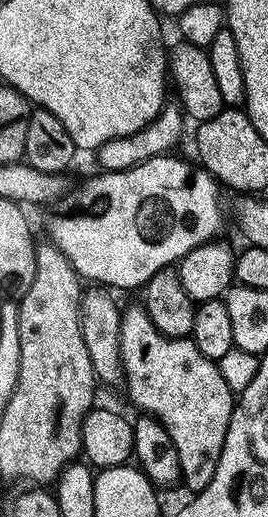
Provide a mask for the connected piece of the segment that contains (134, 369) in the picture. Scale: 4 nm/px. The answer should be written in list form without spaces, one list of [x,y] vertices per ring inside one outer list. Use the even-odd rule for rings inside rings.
[[[145,306],[126,307],[122,312],[122,336],[120,337],[120,349],[122,350],[122,367],[126,370],[124,380],[124,391],[130,394],[130,399],[134,403],[138,403],[142,399],[142,395],[154,395],[149,410],[160,421],[160,425],[164,425],[164,429],[168,429],[168,437],[172,437],[172,445],[176,445],[176,457],[180,457],[180,469],[182,470],[182,483],[184,487],[190,490],[190,493],[202,491],[208,485],[208,481],[212,481],[212,477],[216,477],[216,465],[220,465],[220,453],[224,453],[224,437],[228,437],[228,425],[232,421],[232,413],[236,402],[236,393],[232,390],[228,381],[224,379],[219,364],[215,360],[208,358],[197,348],[192,338],[173,339],[164,333],[160,333],[160,329],[156,329],[156,325],[152,325],[152,317],[146,312]]]

